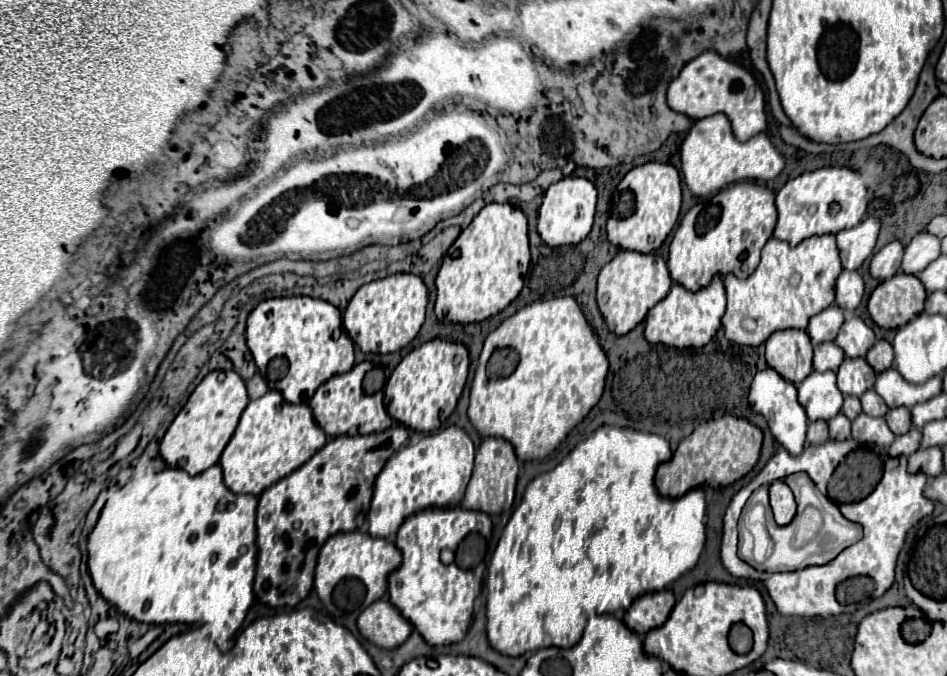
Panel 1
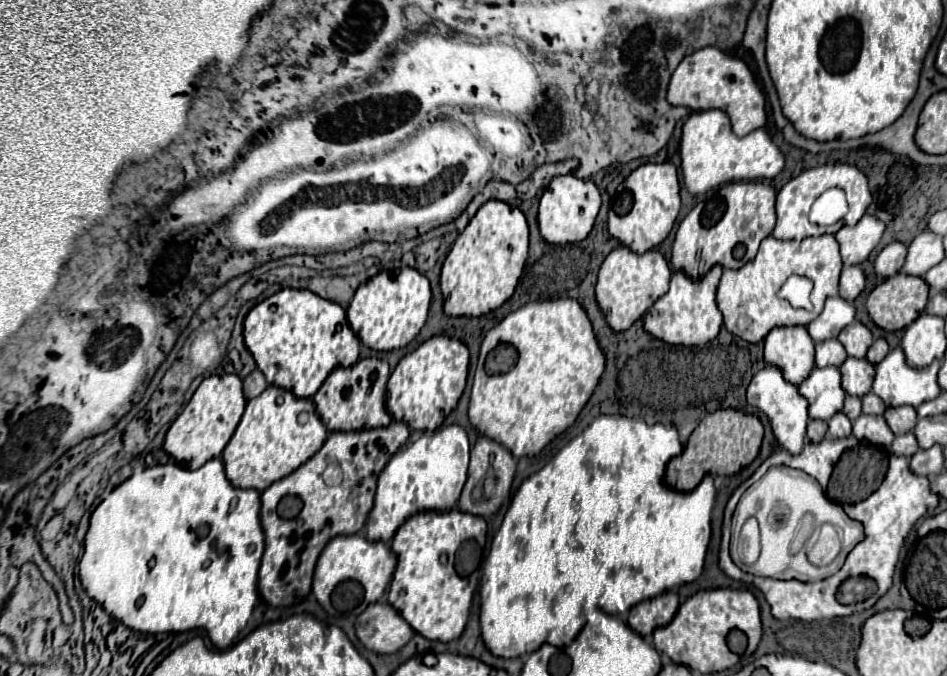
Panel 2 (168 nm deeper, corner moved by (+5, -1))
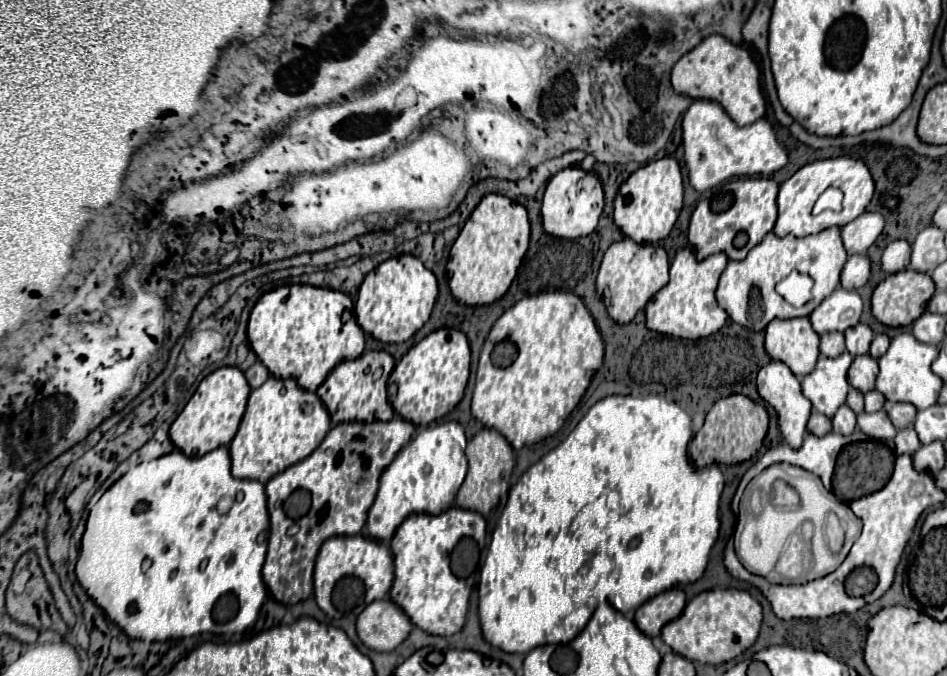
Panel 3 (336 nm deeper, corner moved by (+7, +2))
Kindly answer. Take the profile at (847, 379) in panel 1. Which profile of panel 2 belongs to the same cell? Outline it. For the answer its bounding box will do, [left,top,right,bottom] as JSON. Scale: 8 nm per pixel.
[842,357,876,397]

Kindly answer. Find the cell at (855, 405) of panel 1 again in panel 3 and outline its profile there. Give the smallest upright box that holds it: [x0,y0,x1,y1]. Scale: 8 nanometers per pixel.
[846,388,864,414]

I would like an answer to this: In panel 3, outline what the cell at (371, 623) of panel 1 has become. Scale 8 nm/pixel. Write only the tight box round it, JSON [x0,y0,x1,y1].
[356,598,410,652]

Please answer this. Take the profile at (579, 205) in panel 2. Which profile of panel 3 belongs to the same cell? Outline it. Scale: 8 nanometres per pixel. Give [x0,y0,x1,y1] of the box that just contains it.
[540,166,604,238]

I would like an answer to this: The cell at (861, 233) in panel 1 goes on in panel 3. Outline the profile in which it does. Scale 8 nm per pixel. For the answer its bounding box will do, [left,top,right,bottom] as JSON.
[842,212,884,256]

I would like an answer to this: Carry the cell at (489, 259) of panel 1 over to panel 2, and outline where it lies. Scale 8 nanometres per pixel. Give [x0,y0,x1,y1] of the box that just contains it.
[442,201,528,317]

